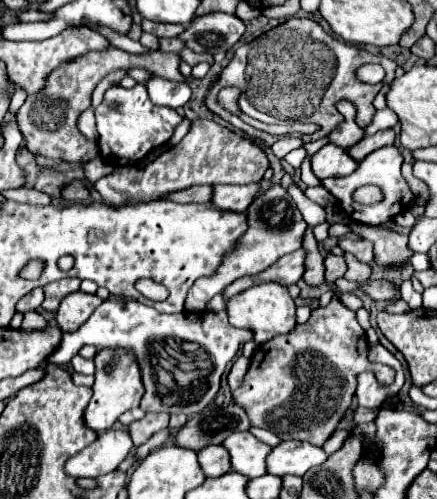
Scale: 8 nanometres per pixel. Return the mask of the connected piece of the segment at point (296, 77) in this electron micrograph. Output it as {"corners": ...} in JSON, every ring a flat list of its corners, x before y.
{"corners":[[290,17,288,21,260,35,258,39,238,47,228,67,220,73,220,79,212,85,204,101,206,107,238,129,238,117,234,117,232,113,228,113,216,103,218,91,222,87,234,85,242,91,240,101,238,101,240,109,262,123,292,125,298,121,298,123,320,125,322,129,316,135,308,135,306,141,326,137,338,123,344,121,344,117,336,109,336,103,342,99,356,103,356,123,360,127,370,125,376,113,372,101,382,85,362,83,356,77,356,69,366,63,378,63,386,71,384,81,392,81,396,63,382,55,372,55,364,49,348,45,340,39,334,39,332,35,324,33,324,29,318,31,318,39,316,39,314,37,316,25,318,23,308,17]]}

